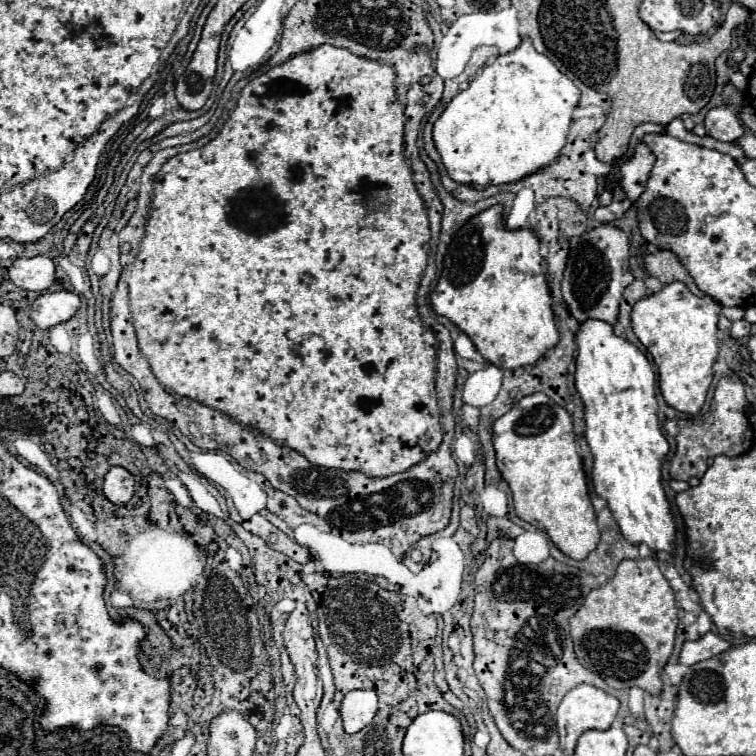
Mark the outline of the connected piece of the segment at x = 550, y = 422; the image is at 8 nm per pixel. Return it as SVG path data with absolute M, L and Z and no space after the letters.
M543 393L527 395L509 413L505 413L503 417L495 421L493 447L497 453L497 469L501 471L503 479L509 483L513 491L515 513L523 521L545 531L551 537L551 541L567 557L585 559L599 543L599 527L597 527L593 505L589 501L589 489L587 489L581 457L577 455L577 449L575 449L575 433L573 433L571 415Z

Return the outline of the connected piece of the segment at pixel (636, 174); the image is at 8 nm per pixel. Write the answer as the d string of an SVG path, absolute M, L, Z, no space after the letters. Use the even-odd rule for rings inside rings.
M639 143L637 149L635 149L635 155L629 161L619 165L623 191L635 191L635 199L637 199L641 195L643 187L645 187L645 181L649 177L653 161L655 159L653 159L651 151L647 149L647 145Z

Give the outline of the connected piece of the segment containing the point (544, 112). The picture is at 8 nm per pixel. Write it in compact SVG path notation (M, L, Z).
M523 39L515 51L505 53L491 65L483 67L481 75L477 75L465 91L451 99L433 125L433 141L437 143L435 147L441 153L443 165L453 181L467 183L477 189L491 183L515 183L517 179L535 173L537 167L551 163L559 155L579 97L581 91L573 85L573 81L563 75L549 57L537 53L531 39Z

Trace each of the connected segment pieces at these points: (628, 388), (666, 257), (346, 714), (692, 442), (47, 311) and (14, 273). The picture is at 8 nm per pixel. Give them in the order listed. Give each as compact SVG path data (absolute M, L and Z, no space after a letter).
M589 319L579 327L577 349L579 355L577 355L575 387L585 403L585 425L587 425L585 439L595 459L595 467L593 467L595 493L607 501L621 533L629 543L633 545L645 543L655 555L661 551L673 555L677 549L675 543L677 523L661 485L661 467L663 467L663 459L669 455L669 441L661 433L659 419L657 419L653 367L635 345L617 337L609 323L597 319Z
M659 251L655 255L647 255L645 257L645 269L651 277L657 277L663 285L673 283L673 281L681 281L685 283L691 293L695 293L697 297L703 297L705 293L695 285L693 277L689 275L689 271L685 269L685 265L677 259L677 255L673 255L673 251Z
M369 689L349 691L341 703L341 717L343 717L345 731L353 735L363 727L367 727L377 713L377 705L379 703L375 691Z
M731 373L729 377L723 377L717 383L711 409L707 413L695 415L695 417L681 417L681 419L667 419L665 431L675 437L677 451L671 459L671 477L677 481L689 481L691 477L701 479L707 471L707 459L717 455L743 455L753 447L753 427L745 413L745 391L743 383L737 373Z
M57 291L57 293L43 293L31 305L31 319L39 329L51 329L57 323L69 321L81 301L71 291Z
M37 255L31 259L15 259L9 269L11 281L27 291L45 291L55 283L55 265L49 257Z

